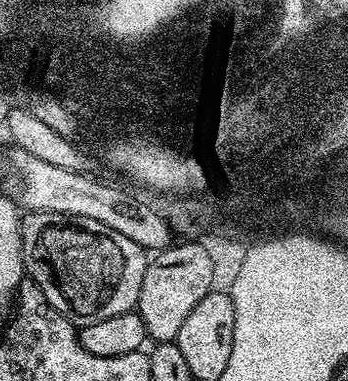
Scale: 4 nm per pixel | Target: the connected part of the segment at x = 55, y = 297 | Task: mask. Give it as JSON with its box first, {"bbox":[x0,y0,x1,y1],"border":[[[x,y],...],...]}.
{"bbox":[20,211,150,328],"border":[[[45,211],[25,214],[20,236],[27,274],[40,286],[46,301],[77,328],[135,308],[150,259],[130,237],[122,237],[122,233],[86,217]]]}

